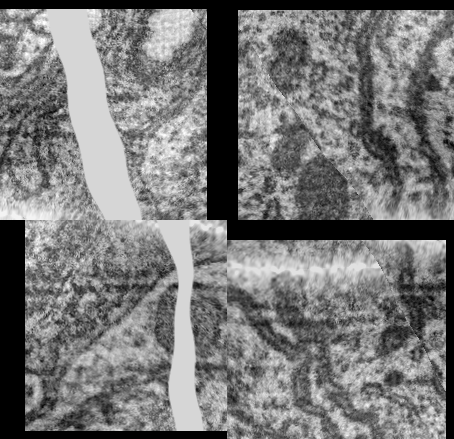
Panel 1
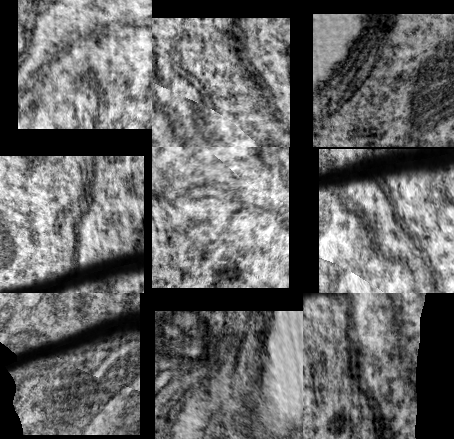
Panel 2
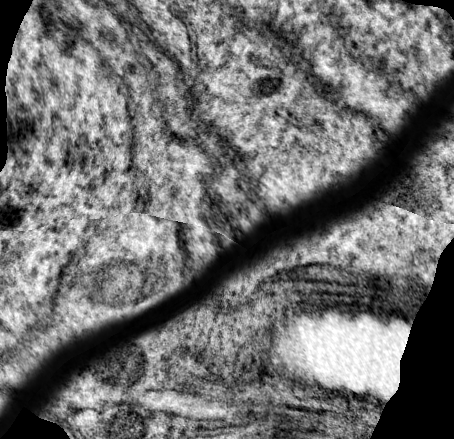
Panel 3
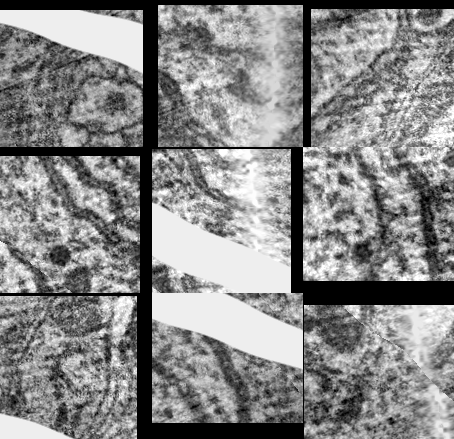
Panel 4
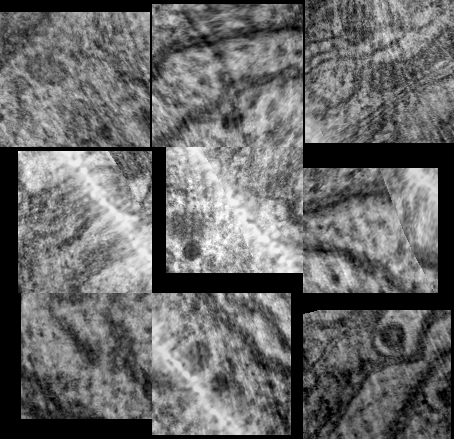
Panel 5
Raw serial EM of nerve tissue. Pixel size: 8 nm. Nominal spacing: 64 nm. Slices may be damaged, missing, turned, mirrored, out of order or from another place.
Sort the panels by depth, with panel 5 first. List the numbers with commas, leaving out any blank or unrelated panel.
5, 4, 1, 3, 2

